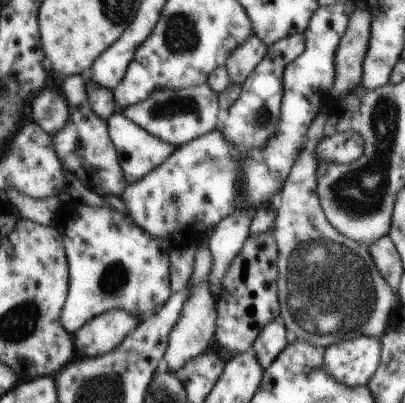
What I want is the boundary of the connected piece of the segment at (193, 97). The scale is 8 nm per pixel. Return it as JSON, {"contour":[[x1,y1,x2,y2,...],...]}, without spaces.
{"contour":[[204,82,182,90,156,90,147,99,123,110,123,113,152,136,179,147,216,129,219,111,219,95,212,92,208,82]]}

